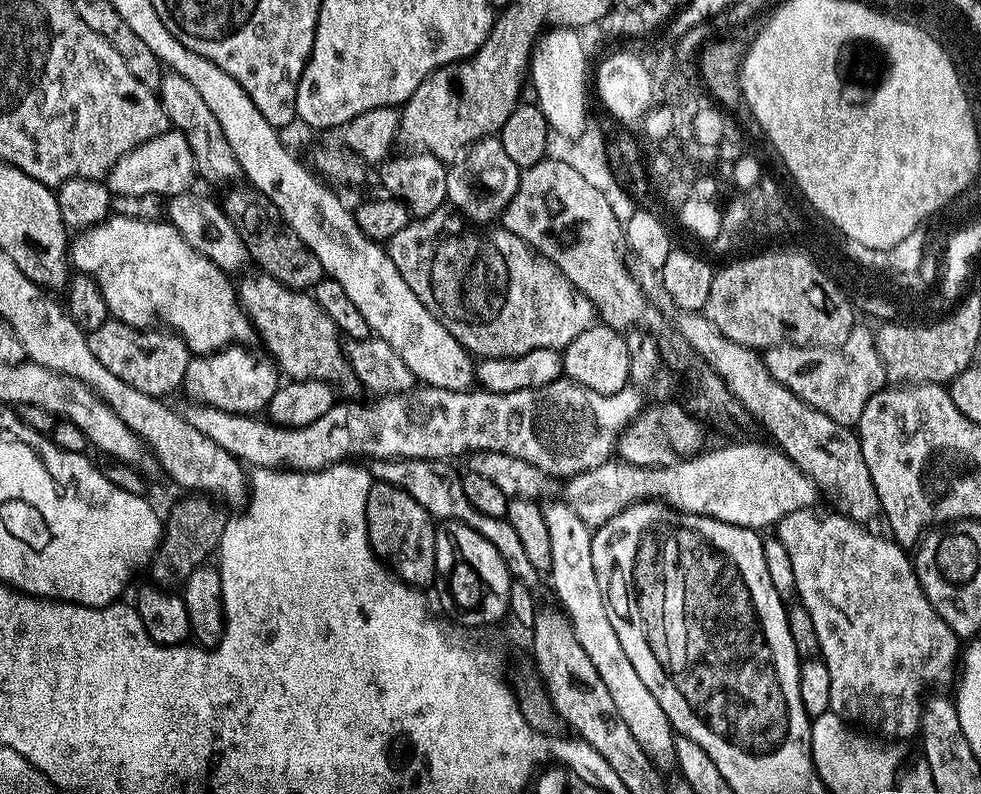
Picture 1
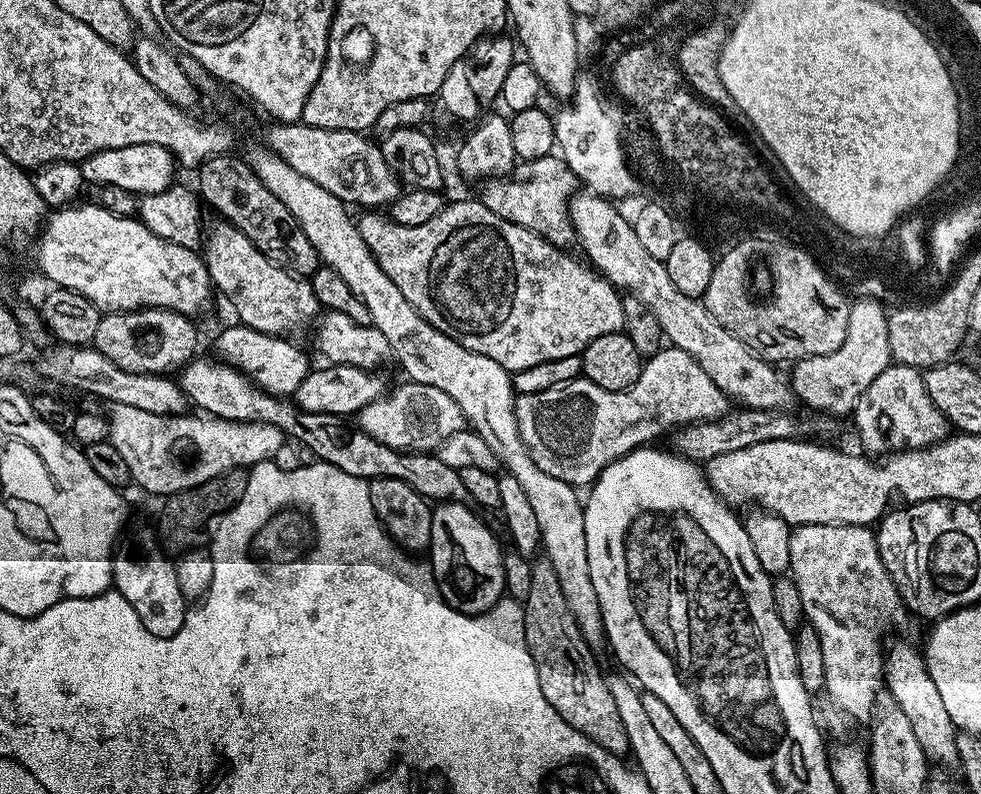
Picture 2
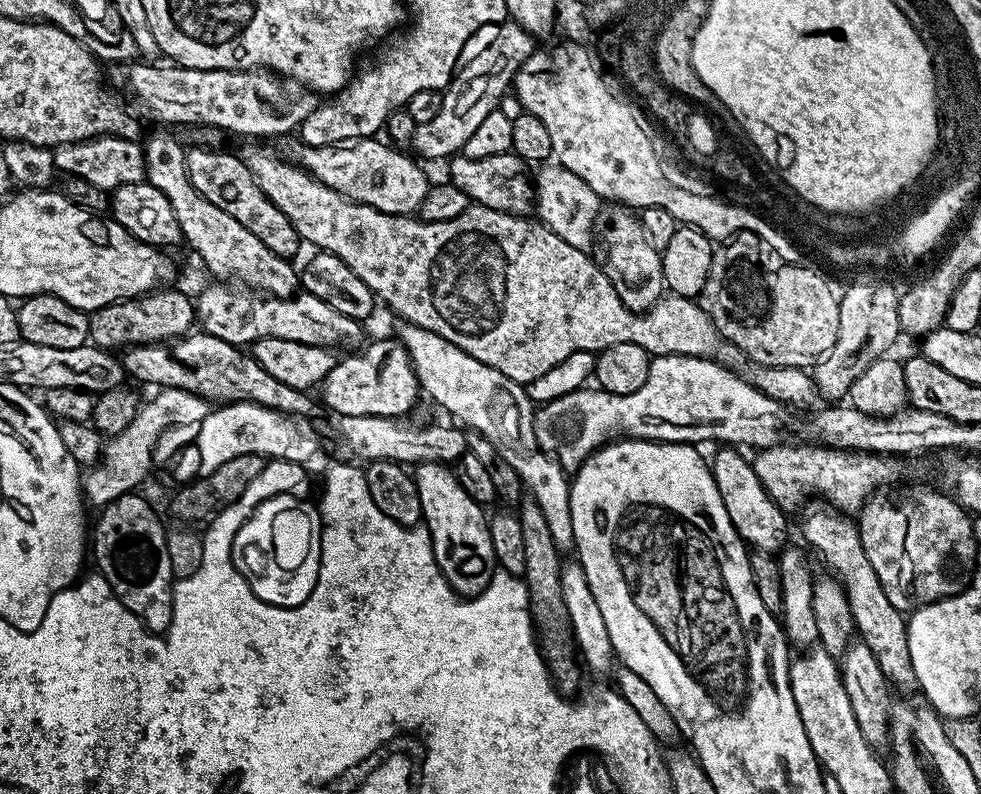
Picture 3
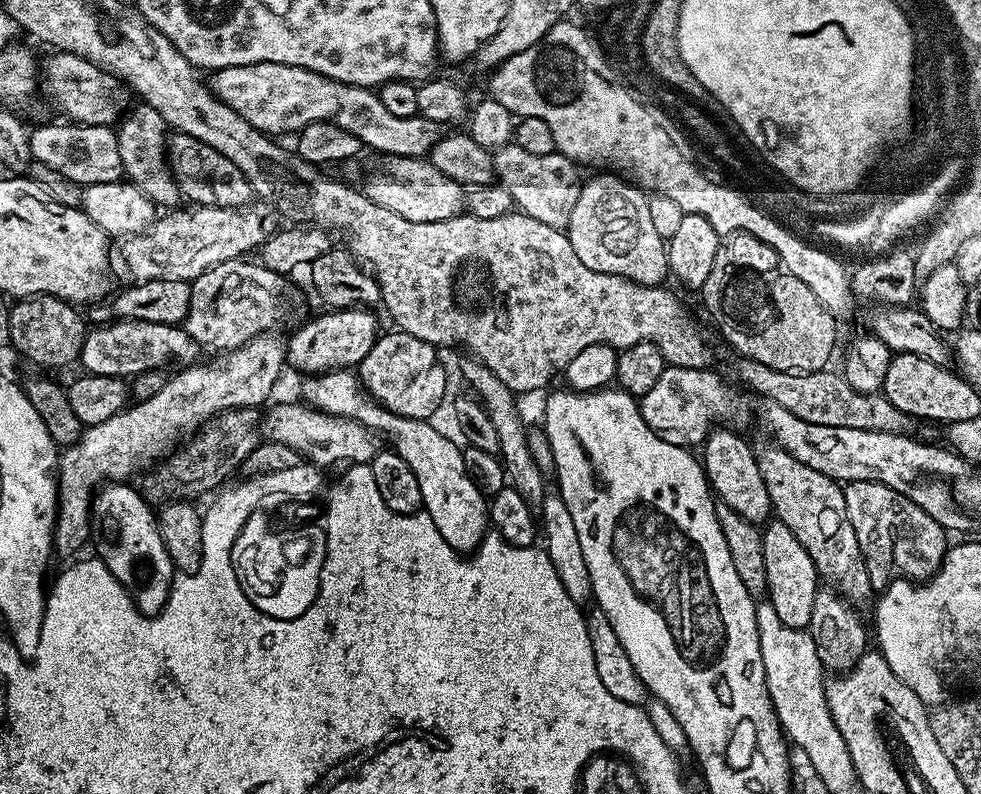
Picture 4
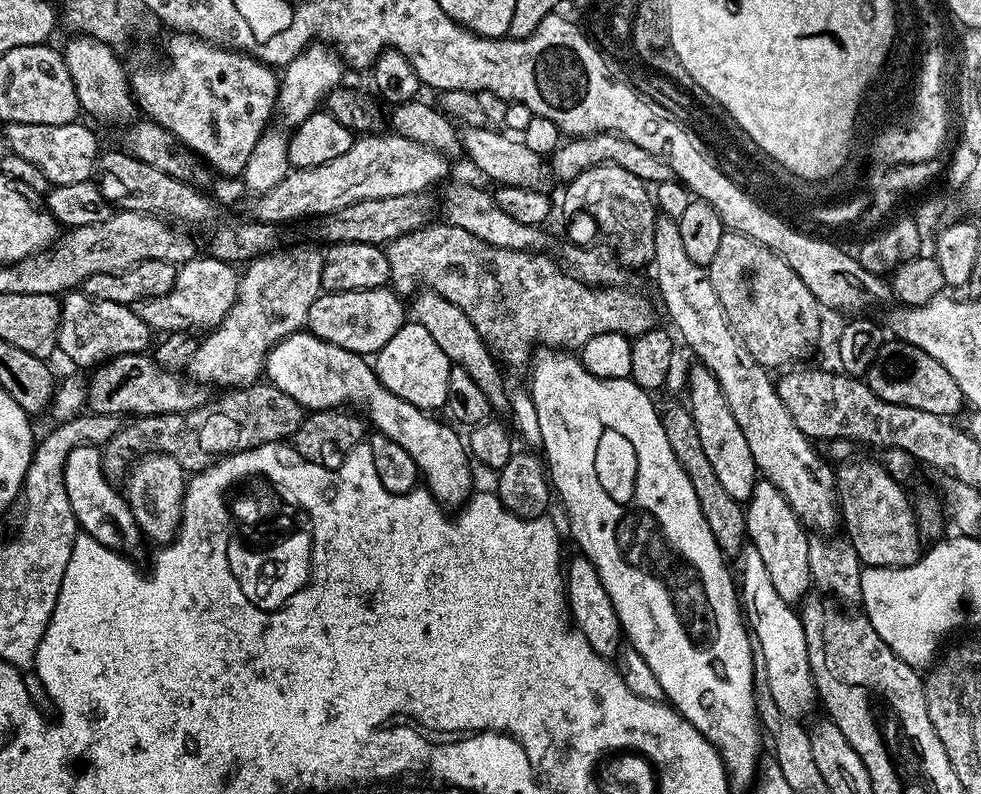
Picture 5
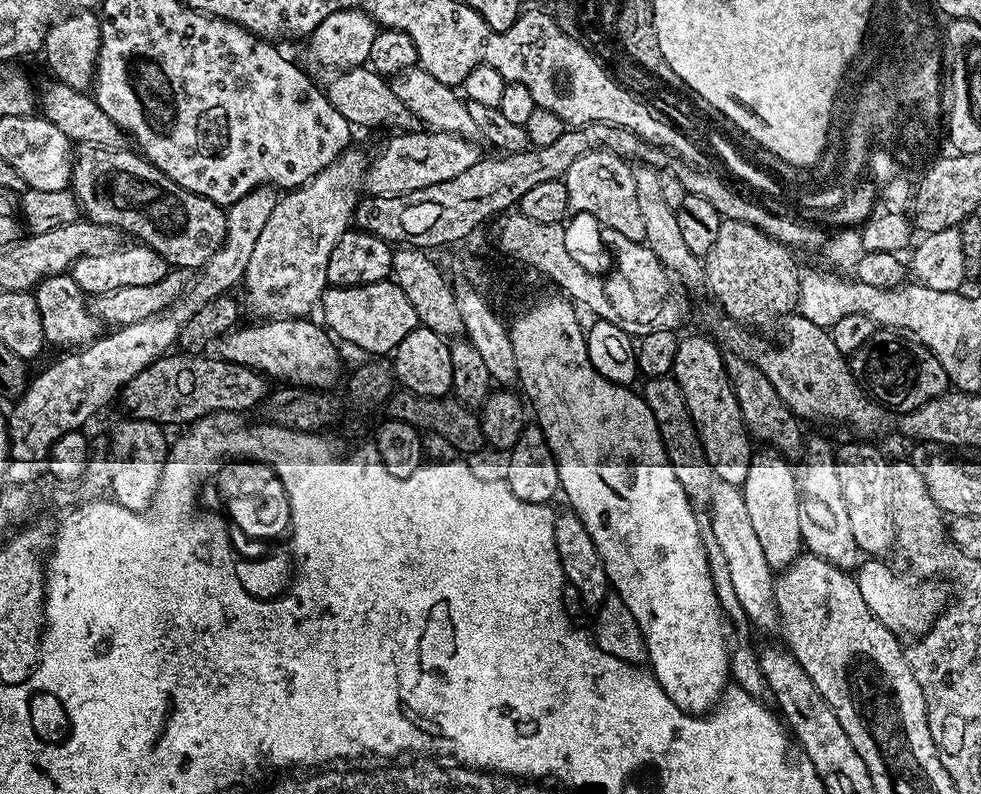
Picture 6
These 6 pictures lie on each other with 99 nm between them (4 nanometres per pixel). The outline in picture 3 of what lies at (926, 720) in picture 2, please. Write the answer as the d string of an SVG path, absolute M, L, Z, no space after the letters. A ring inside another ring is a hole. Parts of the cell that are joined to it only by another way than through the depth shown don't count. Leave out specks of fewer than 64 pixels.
M827 502L812 503L807 505L808 513L800 524L800 532L805 540L803 543L809 549L812 547L824 559L825 566L832 571L829 573L840 581L844 596L848 599L848 605L852 610L855 631L862 643L874 654L874 658L878 658L882 674L887 676L895 687L897 684L900 688L915 689L917 682L914 666L910 662L905 613L890 602L889 591L884 586L881 573L877 565L876 568L872 565L872 560L864 549L864 540L860 537L861 529L857 521L851 515L834 510Z

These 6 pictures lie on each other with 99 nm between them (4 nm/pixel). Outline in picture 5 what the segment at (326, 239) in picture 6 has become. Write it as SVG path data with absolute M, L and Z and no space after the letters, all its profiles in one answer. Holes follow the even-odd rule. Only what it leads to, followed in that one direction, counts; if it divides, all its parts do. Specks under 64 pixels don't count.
M300 244L289 252L273 251L251 261L240 276L240 289L234 306L220 325L199 341L187 375L201 386L217 384L222 390L235 390L257 383L264 370L268 352L286 337L307 325L310 306L322 295L322 262L324 253L318 247Z

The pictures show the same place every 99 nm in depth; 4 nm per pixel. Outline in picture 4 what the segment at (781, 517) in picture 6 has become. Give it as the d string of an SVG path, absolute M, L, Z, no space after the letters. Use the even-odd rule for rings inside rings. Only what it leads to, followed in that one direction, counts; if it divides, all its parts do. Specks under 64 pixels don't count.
M779 518L773 519L763 529L762 539L766 558L767 599L774 606L774 610L778 610L778 618L782 618L786 626L807 629L812 623L814 598L822 586L822 577L817 572L806 546L798 542L794 530L790 530L790 526L786 526Z

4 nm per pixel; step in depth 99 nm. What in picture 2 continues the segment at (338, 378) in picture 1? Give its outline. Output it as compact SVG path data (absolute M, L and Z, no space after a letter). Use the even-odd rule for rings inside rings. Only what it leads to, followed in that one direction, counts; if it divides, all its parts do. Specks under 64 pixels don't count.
M219 223L213 226L209 236L207 233L202 255L208 265L213 289L232 303L235 319L262 334L282 337L306 327L308 323L311 325L322 312L318 298L314 298L311 283L305 277L295 276L270 262L270 258L266 258L266 254L262 254L262 250L258 250L258 246L254 246L254 242L250 242L250 238L246 238L246 234L233 224Z

